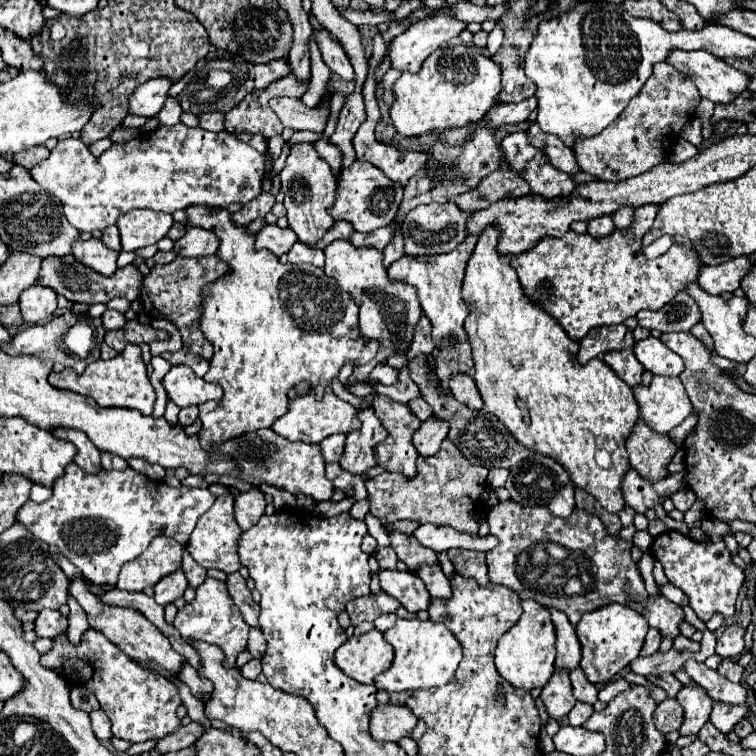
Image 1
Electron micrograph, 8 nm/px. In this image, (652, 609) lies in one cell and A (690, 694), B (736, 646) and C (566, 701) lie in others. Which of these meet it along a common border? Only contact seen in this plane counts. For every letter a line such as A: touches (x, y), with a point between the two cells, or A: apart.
A: apart
B: apart
C: apart

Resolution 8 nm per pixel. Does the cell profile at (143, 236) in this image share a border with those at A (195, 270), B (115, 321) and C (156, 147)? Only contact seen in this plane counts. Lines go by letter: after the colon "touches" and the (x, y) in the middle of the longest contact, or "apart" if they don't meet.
A: apart
B: apart
C: touches (143, 208)

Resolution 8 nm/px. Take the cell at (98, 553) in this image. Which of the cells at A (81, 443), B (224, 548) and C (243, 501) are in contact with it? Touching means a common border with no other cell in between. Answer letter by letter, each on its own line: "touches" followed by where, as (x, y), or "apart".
A: touches (86, 471)
B: touches (197, 521)
C: apart

